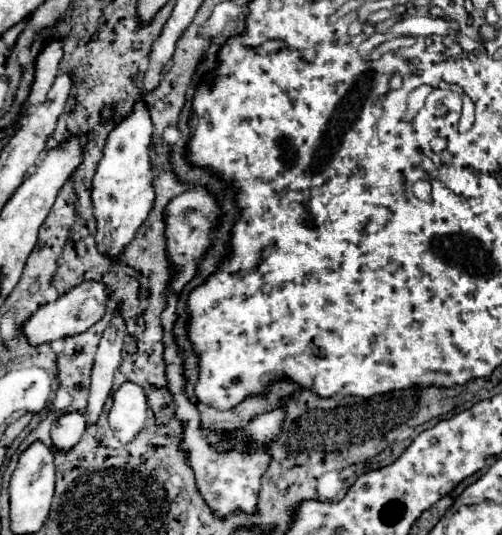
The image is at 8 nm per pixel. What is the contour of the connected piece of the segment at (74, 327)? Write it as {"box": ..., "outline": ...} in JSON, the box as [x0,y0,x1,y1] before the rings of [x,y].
{"box":[25,281,109,345],"outline":[[[85,281],[77,287],[73,287],[69,293],[59,297],[53,303],[43,305],[33,313],[33,317],[25,323],[25,335],[31,345],[41,345],[41,343],[51,343],[61,337],[69,335],[79,335],[87,331],[91,325],[95,325],[103,315],[105,315],[105,305],[109,301],[109,287],[99,281]]]}

